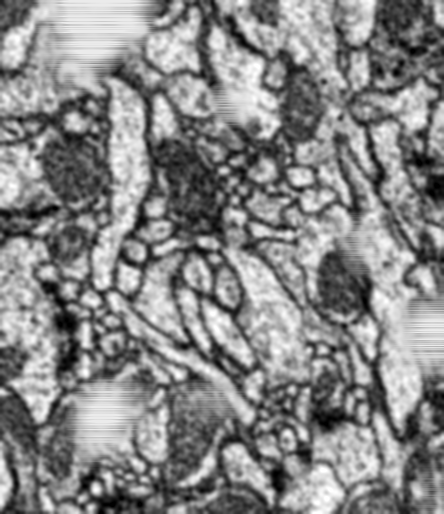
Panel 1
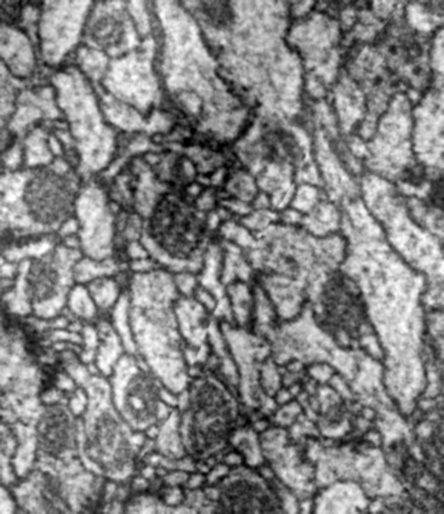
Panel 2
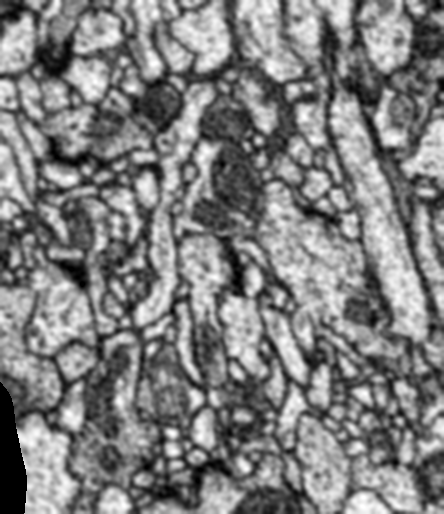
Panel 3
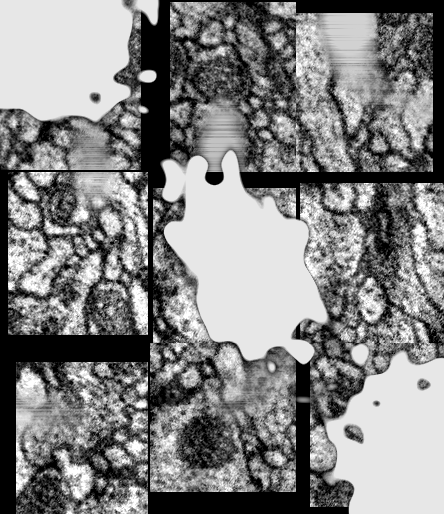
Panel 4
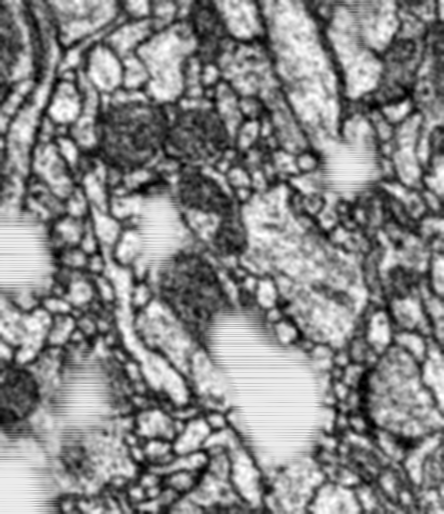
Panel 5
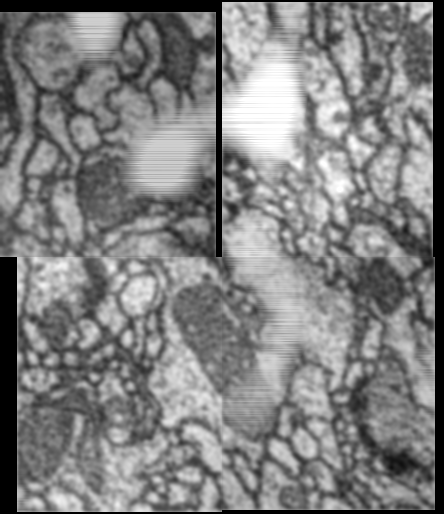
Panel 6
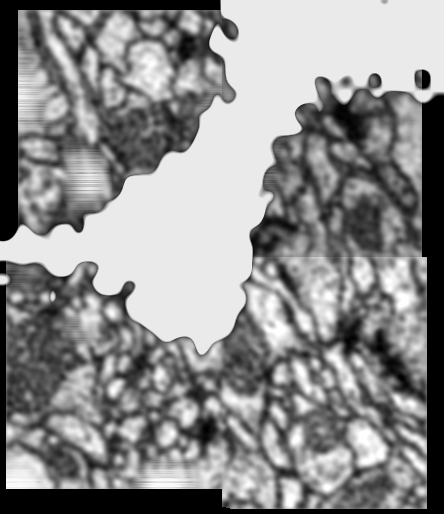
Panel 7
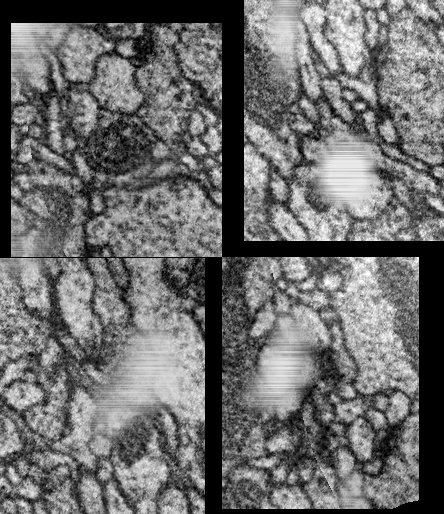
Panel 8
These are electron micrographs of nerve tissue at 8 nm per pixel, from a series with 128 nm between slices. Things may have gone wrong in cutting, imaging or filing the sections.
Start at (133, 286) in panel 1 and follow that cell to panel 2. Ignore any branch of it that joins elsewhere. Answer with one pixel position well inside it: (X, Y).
(111, 346)

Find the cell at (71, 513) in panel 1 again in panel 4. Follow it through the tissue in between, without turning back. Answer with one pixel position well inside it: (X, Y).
(79, 474)

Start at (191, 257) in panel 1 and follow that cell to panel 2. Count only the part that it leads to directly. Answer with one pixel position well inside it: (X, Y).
(192, 315)

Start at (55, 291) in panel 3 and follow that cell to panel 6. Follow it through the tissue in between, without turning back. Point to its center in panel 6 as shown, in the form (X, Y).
(42, 381)

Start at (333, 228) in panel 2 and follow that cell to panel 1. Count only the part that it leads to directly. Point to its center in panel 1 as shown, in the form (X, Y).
(314, 200)

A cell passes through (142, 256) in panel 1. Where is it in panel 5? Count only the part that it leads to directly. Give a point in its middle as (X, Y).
(84, 464)

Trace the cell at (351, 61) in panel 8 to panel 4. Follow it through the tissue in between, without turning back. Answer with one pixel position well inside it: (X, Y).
(318, 251)

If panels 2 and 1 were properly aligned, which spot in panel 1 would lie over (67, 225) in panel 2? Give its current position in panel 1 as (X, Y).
(94, 195)

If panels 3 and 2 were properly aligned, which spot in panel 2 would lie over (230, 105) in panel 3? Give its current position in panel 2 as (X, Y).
(170, 153)

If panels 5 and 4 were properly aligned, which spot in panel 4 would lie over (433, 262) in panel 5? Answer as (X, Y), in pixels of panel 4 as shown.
(431, 224)

